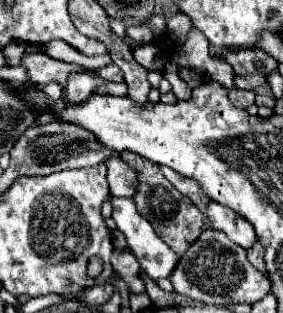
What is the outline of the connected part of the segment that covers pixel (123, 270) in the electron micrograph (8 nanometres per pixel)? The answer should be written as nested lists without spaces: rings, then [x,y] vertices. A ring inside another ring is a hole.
[[[130,248],[114,250],[114,254],[112,254],[112,268],[114,268],[114,272],[118,272],[126,280],[130,292],[142,292],[144,290],[144,282],[138,278],[140,264],[138,264],[136,256],[132,256]]]

